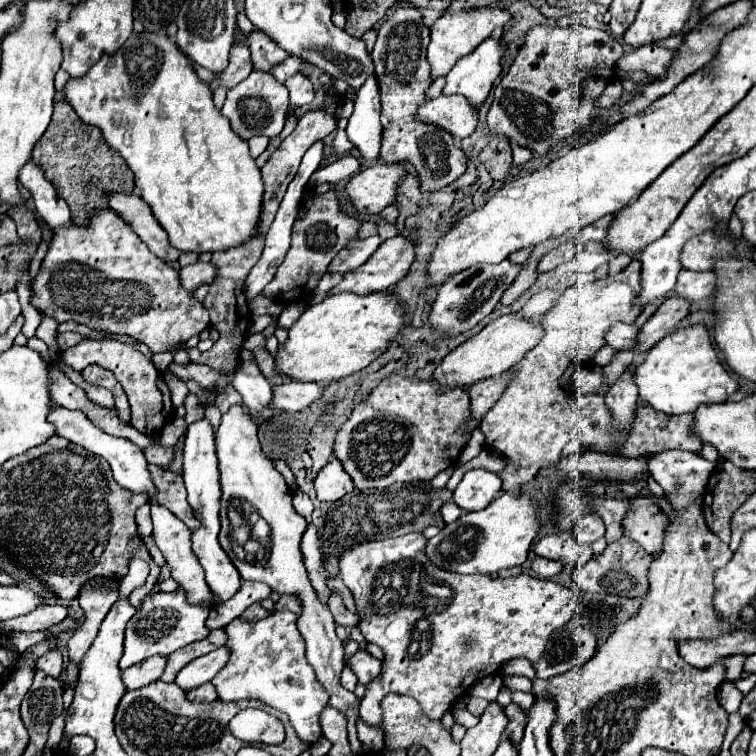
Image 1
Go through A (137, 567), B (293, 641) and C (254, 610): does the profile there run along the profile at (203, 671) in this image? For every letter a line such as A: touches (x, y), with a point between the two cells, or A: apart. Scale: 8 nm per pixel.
A: apart
B: touches (225, 661)
C: apart

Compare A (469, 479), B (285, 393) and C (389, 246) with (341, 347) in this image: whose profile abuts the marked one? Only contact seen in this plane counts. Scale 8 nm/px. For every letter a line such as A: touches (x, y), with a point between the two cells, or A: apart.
A: apart
B: touches (309, 381)
C: touches (357, 293)

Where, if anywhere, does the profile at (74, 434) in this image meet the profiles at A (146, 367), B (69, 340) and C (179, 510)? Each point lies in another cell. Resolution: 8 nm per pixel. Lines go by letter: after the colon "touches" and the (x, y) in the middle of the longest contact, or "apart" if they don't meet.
A: touches (144, 457)
B: apart
C: touches (151, 480)

